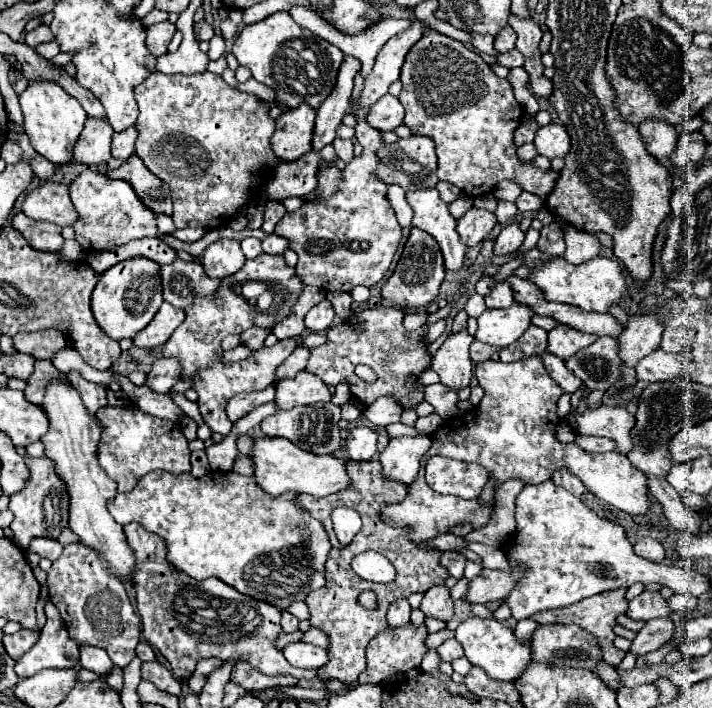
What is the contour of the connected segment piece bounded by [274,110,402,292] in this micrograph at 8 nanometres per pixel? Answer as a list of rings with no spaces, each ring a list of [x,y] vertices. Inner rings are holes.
[[[366,110],[356,114],[356,140],[364,146],[364,152],[346,164],[336,194],[326,200],[304,202],[296,212],[286,212],[274,230],[274,234],[284,236],[298,254],[296,274],[302,282],[324,292],[350,292],[358,284],[368,288],[378,284],[386,276],[402,238],[402,228],[388,202],[388,188],[372,174],[378,166],[376,150],[384,146],[384,142],[380,130],[366,126],[366,114]]]

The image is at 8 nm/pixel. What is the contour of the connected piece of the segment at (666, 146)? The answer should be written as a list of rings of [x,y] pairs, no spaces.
[[[646,118],[640,124],[640,132],[644,136],[646,150],[654,158],[670,158],[674,146],[678,144],[678,130],[662,120]]]

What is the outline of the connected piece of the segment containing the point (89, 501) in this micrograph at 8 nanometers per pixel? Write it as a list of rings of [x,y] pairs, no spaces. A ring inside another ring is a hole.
[[[54,378],[46,386],[46,396],[42,400],[42,410],[50,418],[48,432],[40,438],[44,442],[44,454],[56,464],[56,474],[66,484],[70,494],[70,518],[68,528],[78,536],[78,540],[96,550],[108,572],[120,582],[128,582],[134,576],[134,550],[126,542],[122,526],[110,516],[108,502],[116,498],[116,482],[106,478],[104,468],[98,464],[98,444],[102,424],[90,416],[88,408],[74,386],[64,378]]]

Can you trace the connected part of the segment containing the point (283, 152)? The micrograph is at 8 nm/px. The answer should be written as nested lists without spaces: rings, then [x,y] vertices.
[[[298,106],[276,118],[276,130],[270,138],[270,146],[278,160],[292,162],[310,152],[314,114],[316,110],[310,110],[310,106]]]

